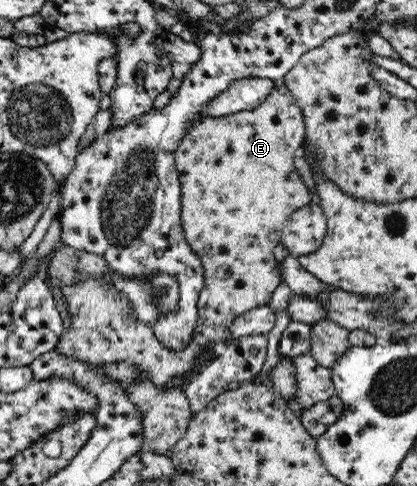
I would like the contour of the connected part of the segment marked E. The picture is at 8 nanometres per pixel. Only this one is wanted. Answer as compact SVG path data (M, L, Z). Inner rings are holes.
M279 83L270 92L270 95L260 104L258 107L252 109L252 111L236 111L236 113L230 113L230 115L222 115L222 117L206 117L194 126L188 135L182 140L180 147L175 153L175 164L180 174L181 184L181 203L180 203L180 224L182 224L182 232L184 232L184 238L188 242L188 246L192 248L192 252L202 260L202 267L204 268L204 287L200 289L200 295L198 295L198 301L196 301L196 308L198 308L198 323L196 327L192 329L192 339L182 347L182 349L171 349L166 347L157 337L155 337L152 324L141 321L135 317L133 312L133 305L128 301L127 297L124 297L115 287L105 281L105 277L95 277L95 275L86 275L86 277L80 277L76 279L76 283L72 285L66 285L61 283L59 279L55 279L51 273L49 273L47 264L41 266L37 279L46 281L46 285L50 286L51 291L58 289L64 296L64 302L67 305L68 312L71 317L71 325L66 333L64 332L56 344L57 349L61 351L66 357L73 357L80 361L89 361L94 365L102 365L102 363L116 363L119 361L132 364L136 366L140 372L149 378L156 386L166 386L168 383L178 383L178 381L189 381L189 383L196 377L195 369L202 363L206 362L206 365L216 357L220 349L225 346L226 341L230 339L231 333L229 327L231 323L238 316L249 312L255 307L266 305L269 303L274 290L280 286L280 269L278 263L276 263L273 251L276 245L281 241L282 230L285 223L288 221L290 214L300 207L304 207L311 202L310 192L308 187L304 185L302 179L296 169L294 168L294 155L296 155L296 149L304 144L304 121L303 113L298 105L297 99L294 94L285 86L285 84Z

